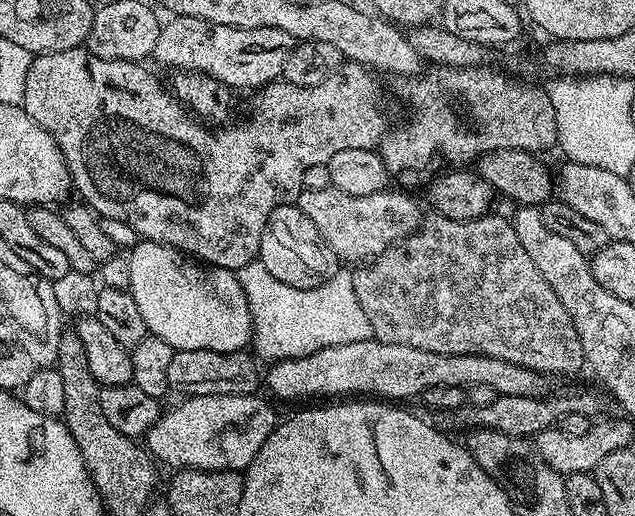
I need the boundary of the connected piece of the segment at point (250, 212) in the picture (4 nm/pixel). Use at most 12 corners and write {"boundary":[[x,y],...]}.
{"boundary":[[30,59],[99,219],[235,272],[306,173],[388,133],[379,75],[270,82],[235,130],[142,62]]}

